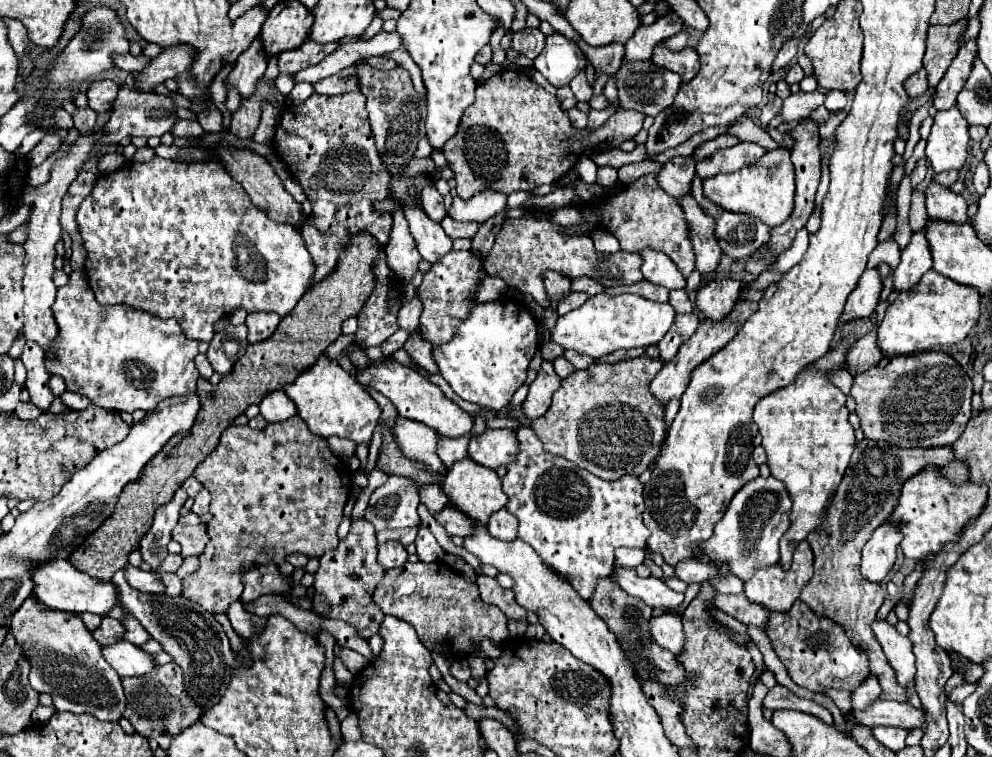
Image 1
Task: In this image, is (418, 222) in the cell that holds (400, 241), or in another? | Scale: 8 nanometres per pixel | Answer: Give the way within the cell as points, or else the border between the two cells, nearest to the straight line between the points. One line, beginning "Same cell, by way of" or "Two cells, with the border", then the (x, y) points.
Two cells, with the border (404, 207), (402, 213), (404, 213), (407, 219), (418, 253), (422, 259)

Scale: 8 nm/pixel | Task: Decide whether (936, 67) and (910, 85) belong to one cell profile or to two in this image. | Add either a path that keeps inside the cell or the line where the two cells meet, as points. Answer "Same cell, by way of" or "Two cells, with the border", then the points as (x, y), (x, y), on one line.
Two cells, with the border (910, 100), (920, 98), (927, 91), (928, 74), (926, 68), (922, 67)

